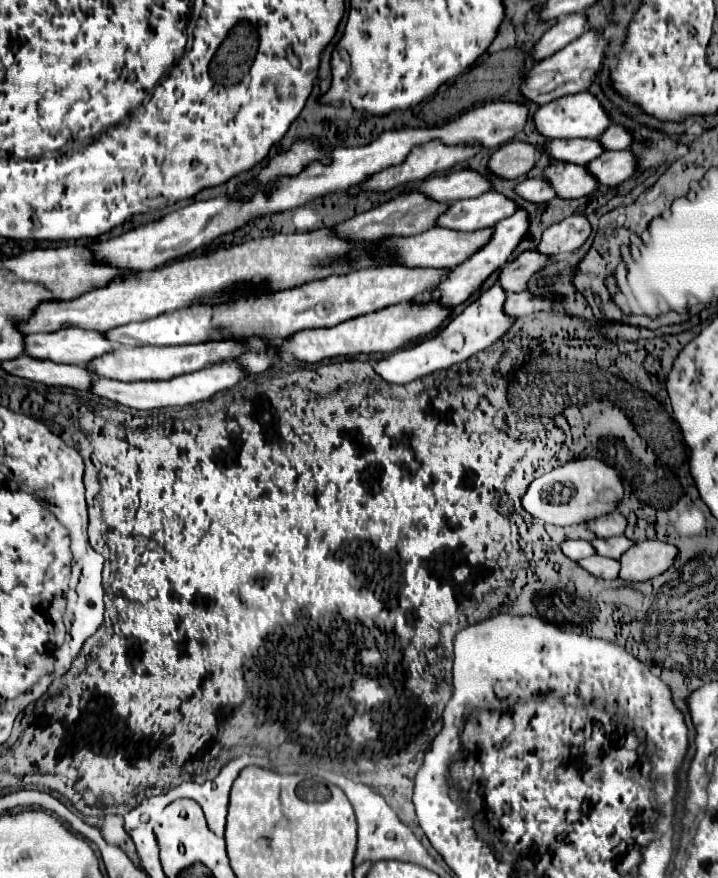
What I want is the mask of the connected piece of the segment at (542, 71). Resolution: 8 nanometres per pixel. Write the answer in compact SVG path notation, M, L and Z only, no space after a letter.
M587 30L583 32L577 40L573 40L571 44L567 44L563 50L559 50L557 54L537 62L529 74L527 74L527 82L525 86L521 86L521 92L525 98L537 102L537 104L547 104L559 96L565 94L573 94L573 92L583 92L589 90L593 78L597 76L601 62L605 58L605 50L607 50L607 38L605 34L597 32L597 30Z

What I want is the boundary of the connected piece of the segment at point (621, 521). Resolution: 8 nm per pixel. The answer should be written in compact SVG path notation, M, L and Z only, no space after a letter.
M613 512L609 516L603 516L601 520L595 520L593 524L589 524L589 530L595 532L601 538L611 538L611 536L619 536L625 534L627 528L627 518L621 512Z

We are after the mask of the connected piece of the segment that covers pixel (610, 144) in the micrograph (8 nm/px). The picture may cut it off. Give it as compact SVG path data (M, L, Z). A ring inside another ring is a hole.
M611 124L605 130L605 134L601 136L601 144L607 150L625 150L633 144L633 134L631 134L631 130L627 130L621 124Z

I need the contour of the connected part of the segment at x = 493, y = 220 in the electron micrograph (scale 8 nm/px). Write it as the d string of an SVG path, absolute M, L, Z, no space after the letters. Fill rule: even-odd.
M485 192L477 198L457 200L449 210L437 220L437 226L473 232L479 228L493 226L503 218L517 212L517 204L501 192Z

